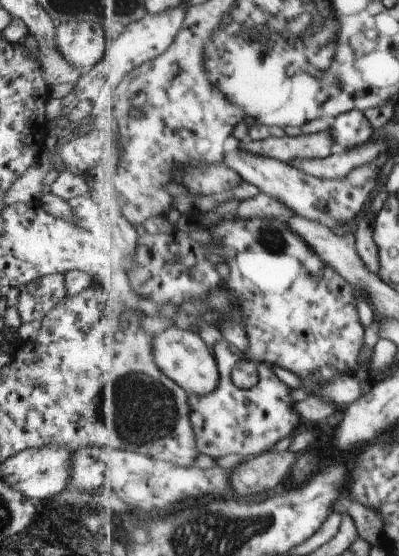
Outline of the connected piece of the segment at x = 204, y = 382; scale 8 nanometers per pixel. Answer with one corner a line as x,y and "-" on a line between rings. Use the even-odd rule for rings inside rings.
172,326
155,336
154,355
163,373
171,377
192,395
208,395
220,386
222,374
212,347
198,332

